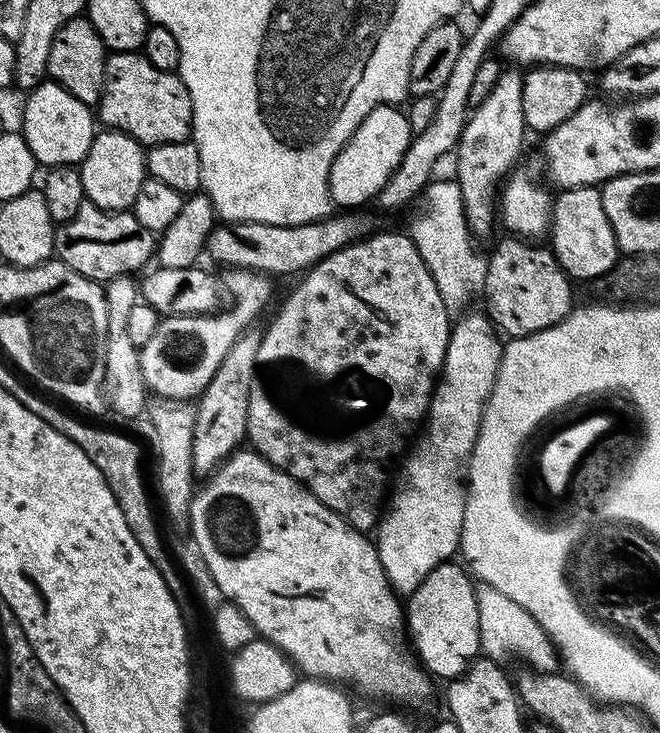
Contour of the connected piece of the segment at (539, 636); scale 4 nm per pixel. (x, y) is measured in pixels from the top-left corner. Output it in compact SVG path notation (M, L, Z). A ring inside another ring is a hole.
M481 583L476 589L478 598L478 630L480 631L480 650L487 659L501 666L509 666L521 660L532 667L536 674L552 674L558 668L558 653L546 630L526 610L506 598L506 594L494 590L494 586Z

